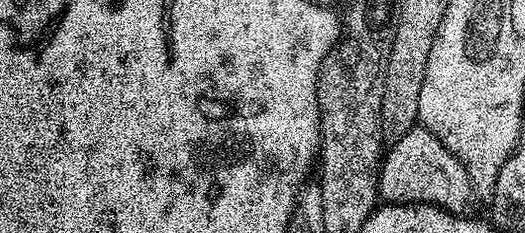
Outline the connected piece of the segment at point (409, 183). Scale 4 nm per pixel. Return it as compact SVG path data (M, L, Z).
M422 126L409 129L403 136L394 141L396 144L386 149L379 169L379 194L389 204L431 204L435 208L443 208L453 216L474 217L475 204L480 203L475 193L473 182L469 182L469 174L465 174L465 166L457 162L457 158L431 131Z

